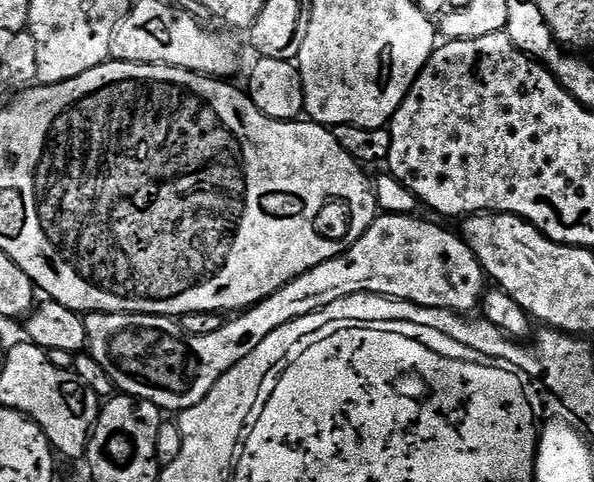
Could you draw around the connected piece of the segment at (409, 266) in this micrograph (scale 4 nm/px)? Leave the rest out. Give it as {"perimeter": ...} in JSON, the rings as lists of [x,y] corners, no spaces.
{"perimeter":[[[378,215],[371,227],[343,254],[315,266],[299,278],[287,282],[275,294],[271,294],[263,302],[240,313],[236,318],[229,318],[211,334],[202,336],[185,335],[180,323],[167,316],[148,316],[134,312],[90,312],[84,317],[85,347],[88,355],[106,371],[107,378],[113,383],[118,393],[137,396],[141,400],[151,402],[166,413],[180,414],[203,402],[207,394],[223,378],[231,366],[243,362],[267,334],[275,334],[275,330],[295,322],[299,318],[307,318],[307,314],[315,314],[331,302],[339,302],[348,296],[369,292],[373,296],[387,296],[391,300],[405,300],[420,308],[448,308],[450,312],[469,314],[472,308],[480,305],[481,297],[487,291],[487,277],[475,254],[461,239],[456,231],[448,232],[429,220],[417,220],[412,216]]]}

